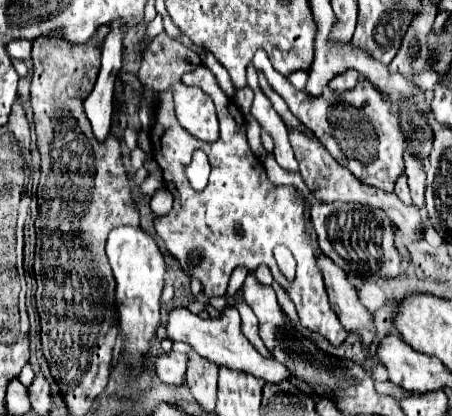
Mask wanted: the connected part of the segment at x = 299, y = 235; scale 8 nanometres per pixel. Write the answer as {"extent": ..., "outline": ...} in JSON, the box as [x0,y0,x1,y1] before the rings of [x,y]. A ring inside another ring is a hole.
{"extent":[150,68,346,346],"outline":[[[198,68],[190,74],[184,74],[182,82],[186,86],[198,86],[208,96],[212,96],[216,114],[220,120],[220,138],[214,144],[200,142],[192,138],[176,120],[174,114],[174,100],[172,90],[158,92],[158,102],[154,108],[154,124],[150,130],[154,152],[158,156],[160,168],[164,172],[164,182],[170,186],[174,194],[174,206],[166,216],[154,218],[156,234],[164,240],[164,246],[172,258],[176,258],[190,278],[200,280],[202,292],[206,296],[224,296],[228,288],[228,280],[234,268],[242,266],[250,274],[256,272],[258,266],[268,266],[274,280],[286,290],[292,298],[300,326],[312,332],[322,334],[332,346],[340,346],[346,340],[346,330],[342,328],[338,316],[332,312],[328,304],[328,294],[324,288],[322,272],[316,266],[318,242],[312,230],[310,220],[304,216],[304,202],[296,198],[294,186],[276,186],[268,180],[264,164],[252,154],[248,140],[246,140],[246,120],[238,106],[220,90],[216,78],[210,70]],[[194,150],[202,150],[208,156],[212,166],[210,182],[202,192],[194,192],[186,174],[184,166],[190,164]],[[234,224],[242,224],[244,234],[234,234]],[[276,244],[284,244],[296,258],[296,278],[290,284],[278,270],[272,250]],[[198,248],[204,254],[204,260],[196,268],[188,268],[188,254],[190,250]]]}

